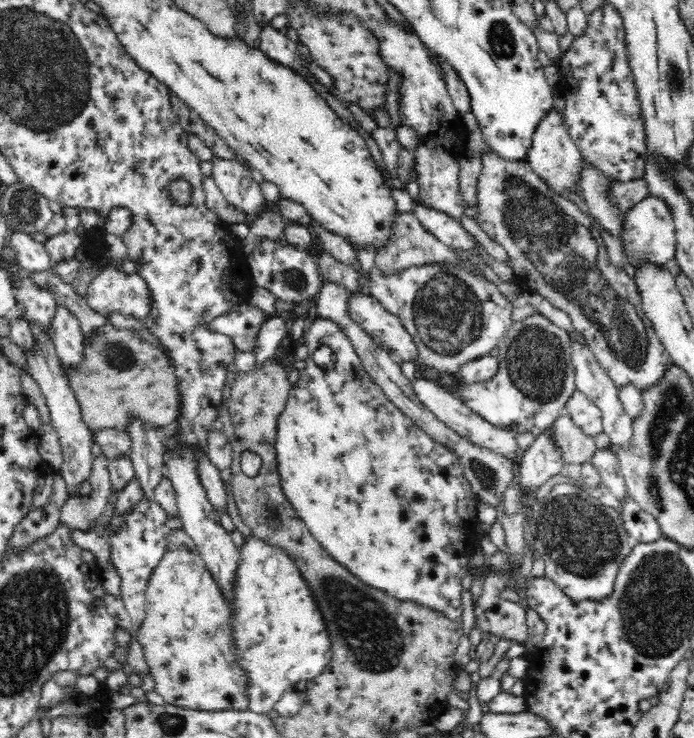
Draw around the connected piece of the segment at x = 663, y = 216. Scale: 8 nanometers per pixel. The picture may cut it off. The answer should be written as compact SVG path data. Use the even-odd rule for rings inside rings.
M648 196L624 213L618 238L622 252L626 255L626 264L636 268L638 265L650 263L665 269L665 264L675 256L676 239L672 211L661 198Z

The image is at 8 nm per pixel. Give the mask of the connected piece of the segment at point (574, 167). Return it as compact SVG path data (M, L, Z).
M553 109L550 114L539 124L532 139L532 148L528 151L526 161L532 170L544 180L544 183L556 194L570 194L579 192L579 180L583 171L583 156L579 146L569 135L567 125L561 114Z

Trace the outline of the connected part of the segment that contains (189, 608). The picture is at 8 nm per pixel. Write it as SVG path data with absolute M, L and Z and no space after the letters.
M182 527L174 528L166 536L164 556L160 558L156 568L152 569L150 577L145 590L147 615L136 631L149 674L155 681L155 692L160 694L166 703L185 709L248 709L248 701L244 695L244 673L236 666L232 638L228 636L229 602L226 602L223 590L208 570L194 540Z

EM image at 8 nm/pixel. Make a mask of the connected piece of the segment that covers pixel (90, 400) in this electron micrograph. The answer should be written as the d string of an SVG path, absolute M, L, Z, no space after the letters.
M107 324L97 329L90 339L85 338L82 349L81 362L72 367L64 367L63 372L68 378L70 388L80 405L80 414L86 426L92 431L103 431L105 428L126 429L132 419L140 419L148 427L164 427L172 424L178 418L180 401L176 394L176 378L173 368L164 355L164 351L142 340L140 332L136 330L118 330L112 324Z

